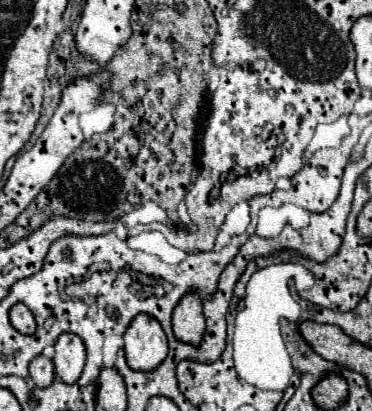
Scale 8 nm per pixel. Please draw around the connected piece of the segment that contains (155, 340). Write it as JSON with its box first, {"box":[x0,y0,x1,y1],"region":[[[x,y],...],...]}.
{"box":[124,314,168,370],"region":[[[138,314],[124,334],[124,352],[134,370],[154,370],[168,354],[168,340],[160,322]]]}

